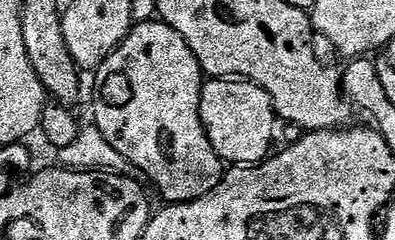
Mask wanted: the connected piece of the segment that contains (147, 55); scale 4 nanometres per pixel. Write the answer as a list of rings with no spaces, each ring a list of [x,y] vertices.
[[[153,19],[150,21],[142,21],[133,24],[132,30],[128,32],[124,42],[112,52],[112,54],[101,63],[100,68],[95,70],[96,85],[100,88],[100,101],[102,106],[94,115],[95,128],[102,131],[103,137],[116,151],[122,151],[124,158],[129,161],[137,170],[141,169],[154,184],[160,188],[160,193],[165,198],[165,202],[176,204],[178,202],[190,202],[198,199],[202,195],[206,195],[210,191],[214,191],[214,187],[218,187],[220,178],[224,176],[226,169],[222,164],[219,155],[214,151],[214,147],[210,143],[207,133],[204,131],[200,115],[200,91],[202,88],[202,70],[198,59],[194,55],[194,51],[190,51],[190,47],[186,43],[186,39],[182,39],[182,35],[178,35],[178,31],[174,31],[174,27],[170,27],[165,21]]]

